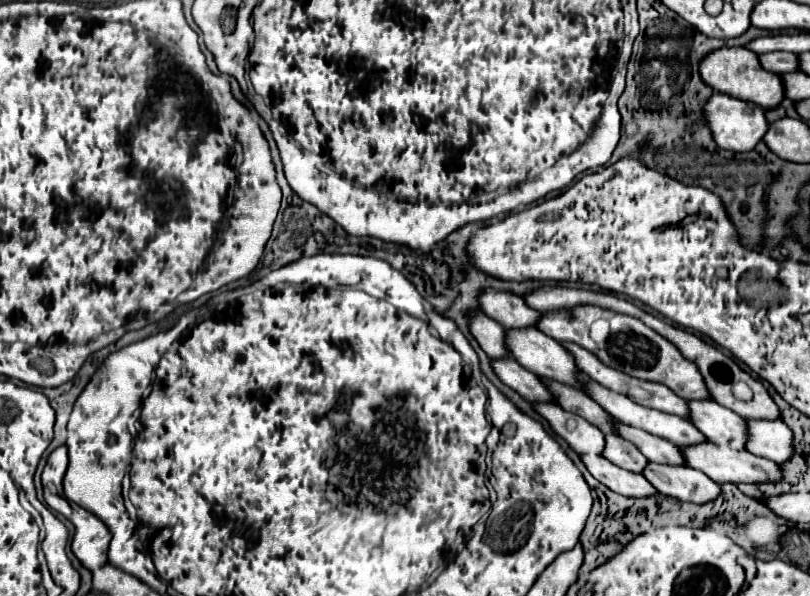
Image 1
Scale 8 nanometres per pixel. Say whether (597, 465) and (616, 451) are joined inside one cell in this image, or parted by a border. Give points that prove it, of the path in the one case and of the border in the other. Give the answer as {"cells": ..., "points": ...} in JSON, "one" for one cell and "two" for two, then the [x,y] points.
{"cells":"two","points":[[602,455],[609,462],[619,466],[619,468],[624,468],[629,470],[629,472],[641,473]]}

